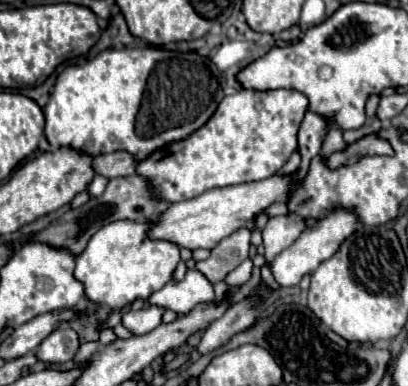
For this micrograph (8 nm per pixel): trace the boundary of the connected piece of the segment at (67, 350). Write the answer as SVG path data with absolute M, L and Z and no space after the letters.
M59 327L39 343L33 355L37 357L37 361L43 363L65 363L75 357L77 349L79 349L77 333L69 327Z

